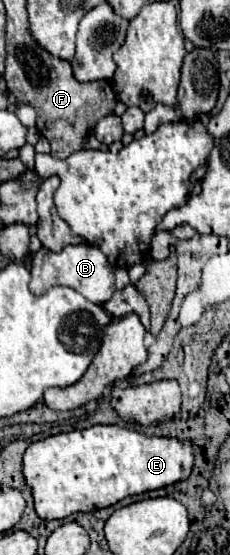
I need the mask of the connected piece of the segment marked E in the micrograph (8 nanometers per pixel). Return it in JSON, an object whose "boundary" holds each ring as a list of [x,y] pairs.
{"boundary":[[[97,424],[85,430],[49,436],[33,442],[23,456],[23,474],[33,488],[35,510],[41,520],[67,518],[75,512],[107,508],[131,494],[165,488],[187,480],[195,466],[191,440],[145,436],[125,426]]]}

